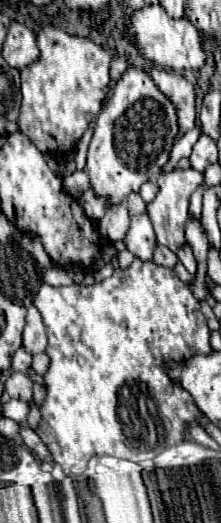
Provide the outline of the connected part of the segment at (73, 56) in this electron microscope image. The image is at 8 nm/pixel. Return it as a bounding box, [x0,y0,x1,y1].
[19,25,111,153]

